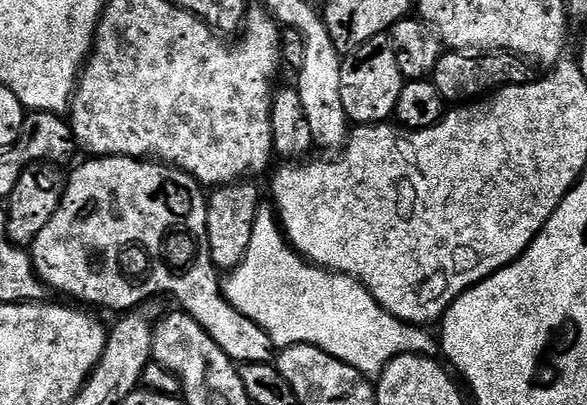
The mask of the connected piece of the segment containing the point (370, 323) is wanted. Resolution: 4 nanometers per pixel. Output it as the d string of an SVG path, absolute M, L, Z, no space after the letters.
M261 207L258 218L254 222L254 234L250 238L250 250L246 250L246 258L237 268L227 273L222 284L222 291L230 306L238 310L238 314L246 314L250 322L254 322L266 334L270 334L270 342L279 350L295 344L318 346L326 354L346 362L346 366L354 366L364 376L379 377L385 366L399 356L431 356L438 352L438 340L432 336L427 327L419 324L408 324L384 309L370 294L370 290L353 276L341 272L330 272L327 268L318 268L308 263L299 252L288 243L277 216L271 207Z

